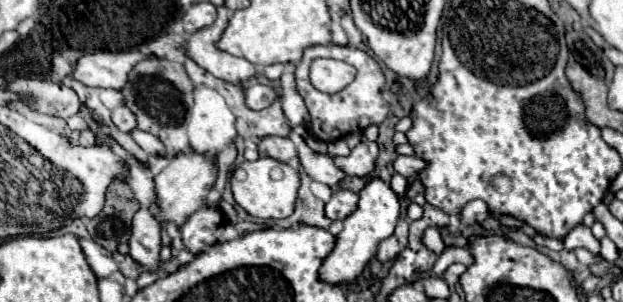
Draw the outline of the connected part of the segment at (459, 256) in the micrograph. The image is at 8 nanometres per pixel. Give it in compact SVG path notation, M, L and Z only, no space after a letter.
M451 245L445 247L444 253L437 258L433 271L436 275L442 276L445 270L453 263L461 263L468 268L473 262L474 259L467 249Z

